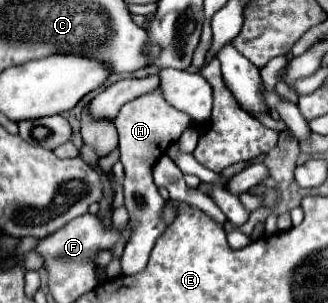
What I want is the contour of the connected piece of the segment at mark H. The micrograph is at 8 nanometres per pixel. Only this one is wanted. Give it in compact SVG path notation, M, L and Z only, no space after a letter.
M149 92L127 102L120 109L114 124L119 138L120 161L125 166L125 208L129 212L129 222L131 222L131 238L127 240L121 266L123 266L123 274L131 276L147 266L155 240L167 228L167 224L161 220L165 200L157 192L157 186L151 176L151 168L155 160L161 158L175 140L179 140L183 130L191 126L191 118L169 106L163 100L161 92Z

